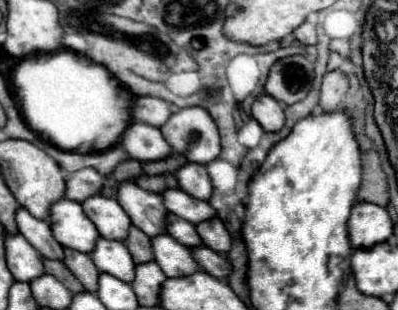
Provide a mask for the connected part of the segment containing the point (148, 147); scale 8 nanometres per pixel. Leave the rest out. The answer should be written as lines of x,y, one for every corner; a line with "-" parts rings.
133,122
125,130
125,134
121,138
121,146
129,152
129,156
133,160
139,160
139,162
163,160
173,154
171,146
163,138
161,130
153,128
149,124
141,124
141,122

